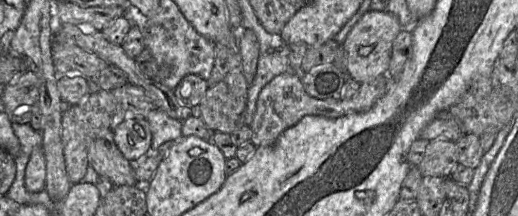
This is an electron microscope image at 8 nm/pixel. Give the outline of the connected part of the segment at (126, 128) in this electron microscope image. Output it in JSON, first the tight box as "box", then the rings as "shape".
{"box":[113,117,151,162],"shape":[[[126,117],[114,129],[113,139],[125,159],[139,162],[151,146],[151,131],[145,117]]]}

